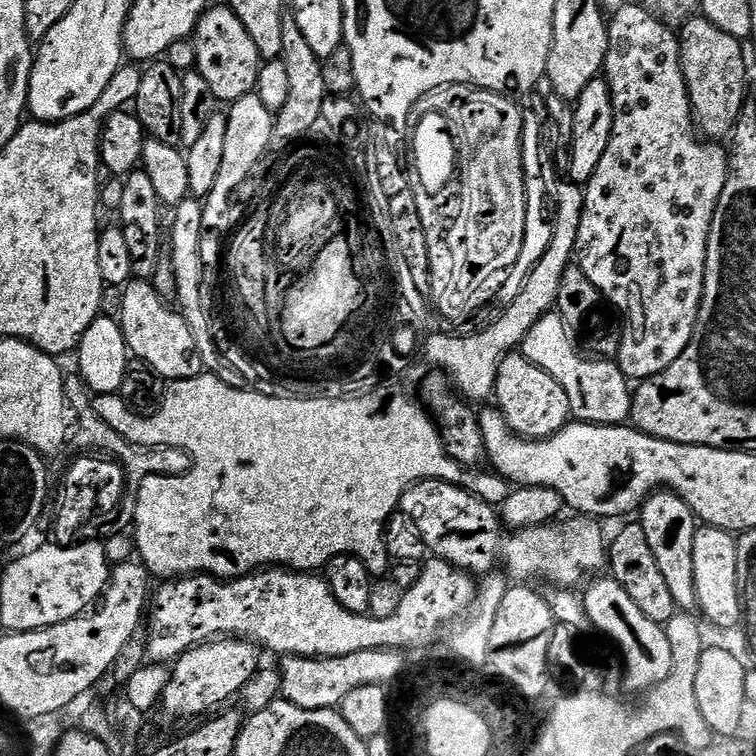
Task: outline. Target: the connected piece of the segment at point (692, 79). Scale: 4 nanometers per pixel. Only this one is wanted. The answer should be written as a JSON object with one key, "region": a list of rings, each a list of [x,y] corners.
{"region":[[[703,18],[688,20],[679,29],[678,35],[684,81],[688,87],[692,118],[699,135],[704,138],[727,137],[746,103],[744,91],[748,88],[748,72],[743,43],[718,30],[714,22]]]}

